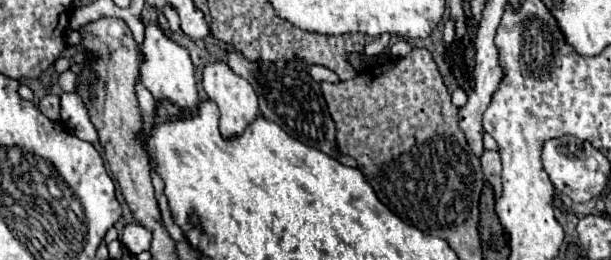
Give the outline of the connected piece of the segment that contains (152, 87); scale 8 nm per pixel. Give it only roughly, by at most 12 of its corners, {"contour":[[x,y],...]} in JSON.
{"contour":[[158,22],[144,28],[140,82],[194,110],[190,52]]}

